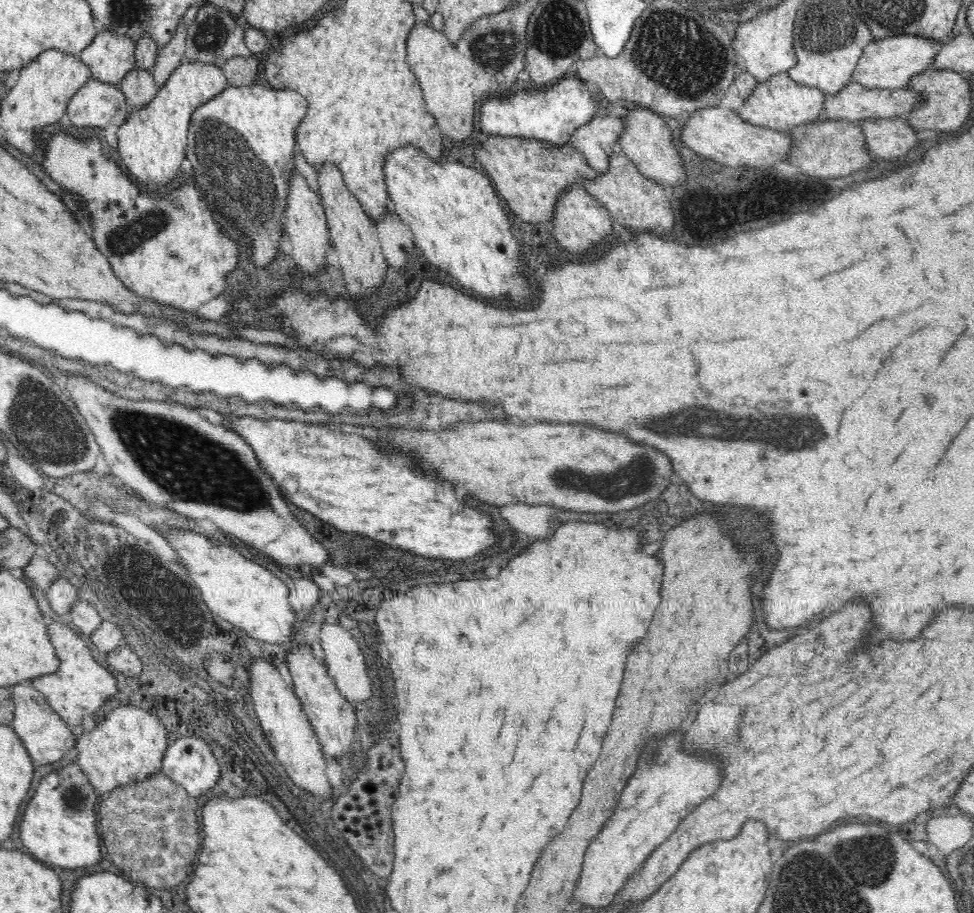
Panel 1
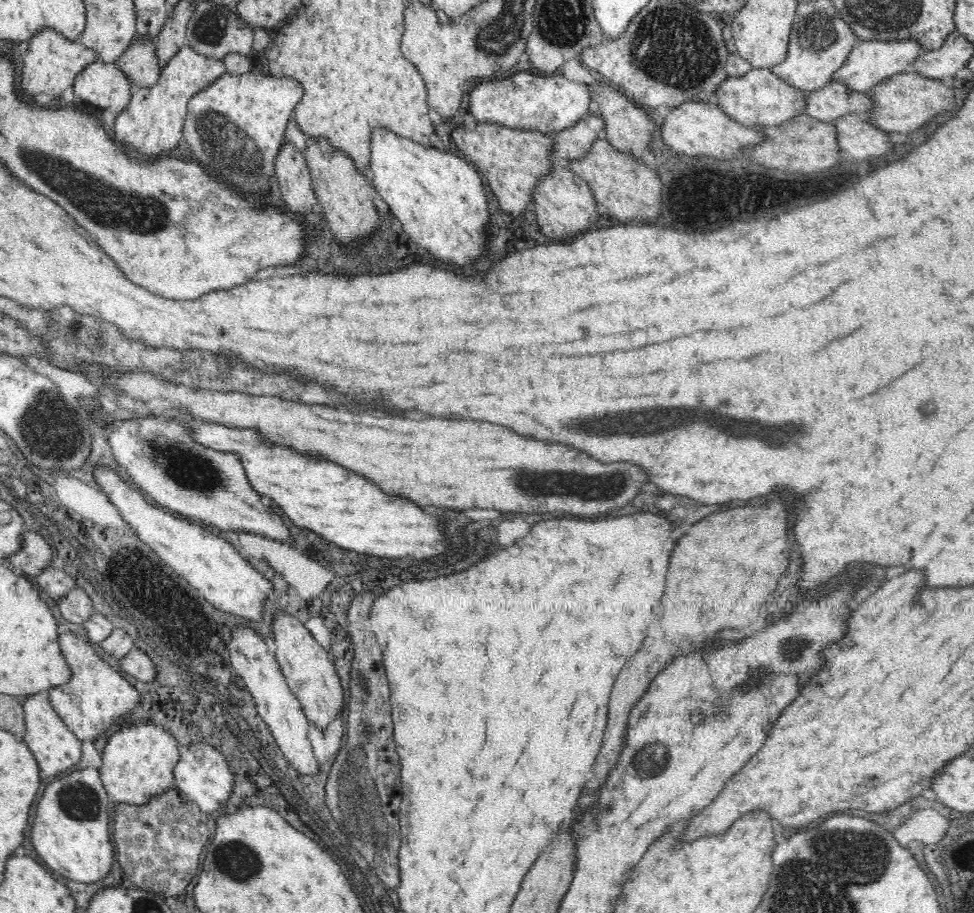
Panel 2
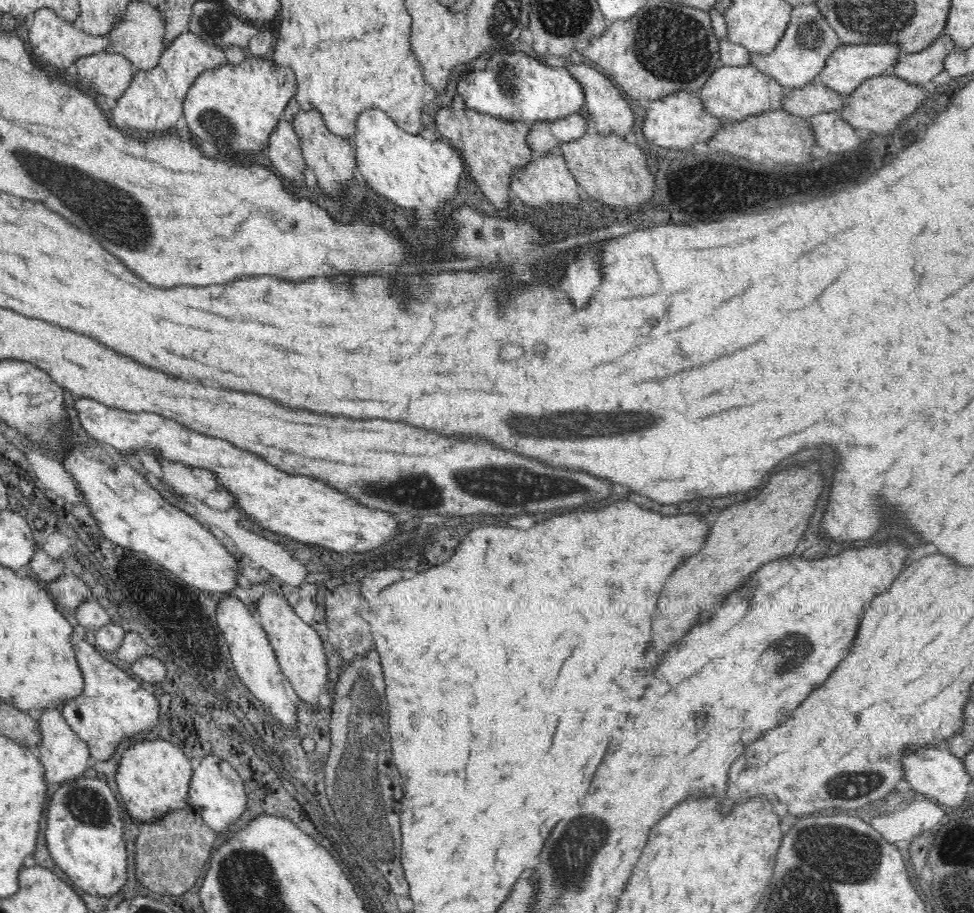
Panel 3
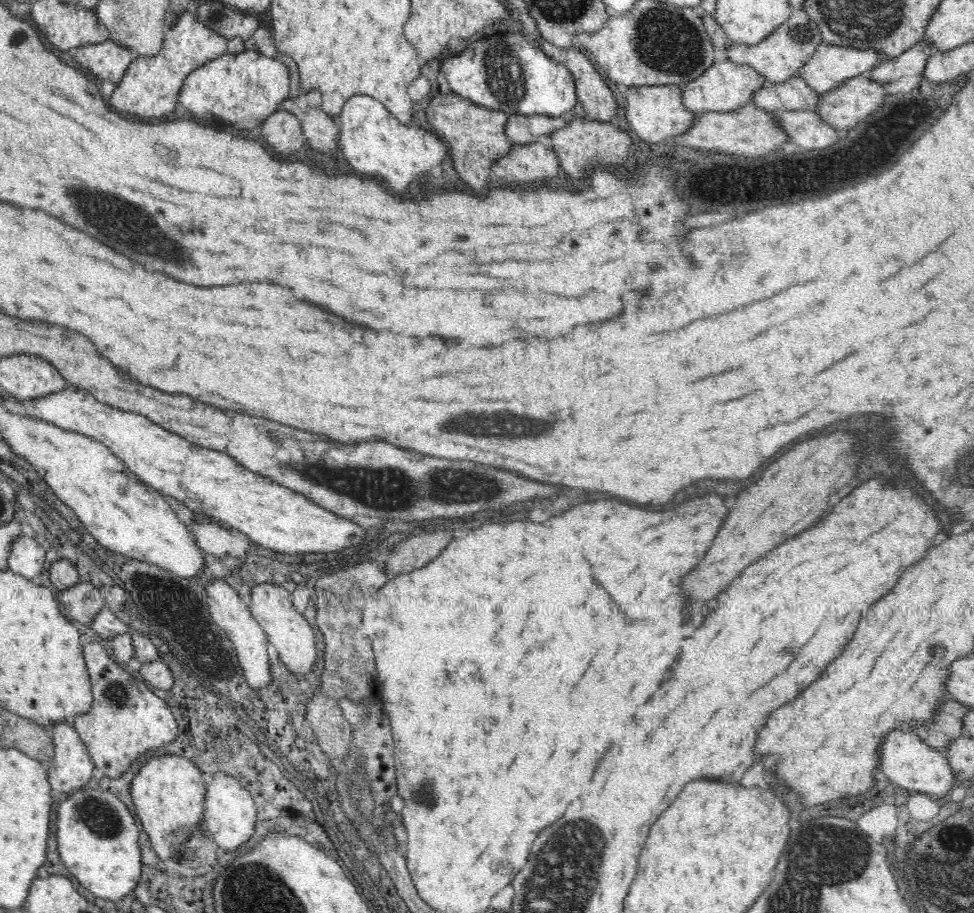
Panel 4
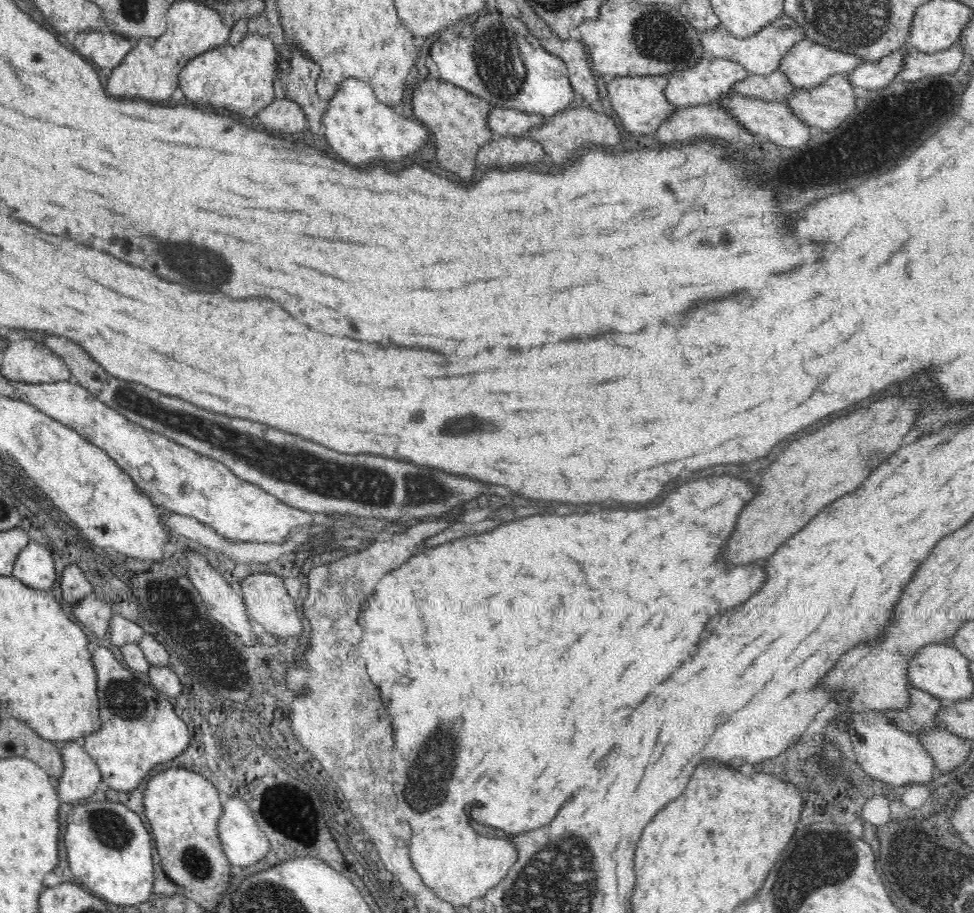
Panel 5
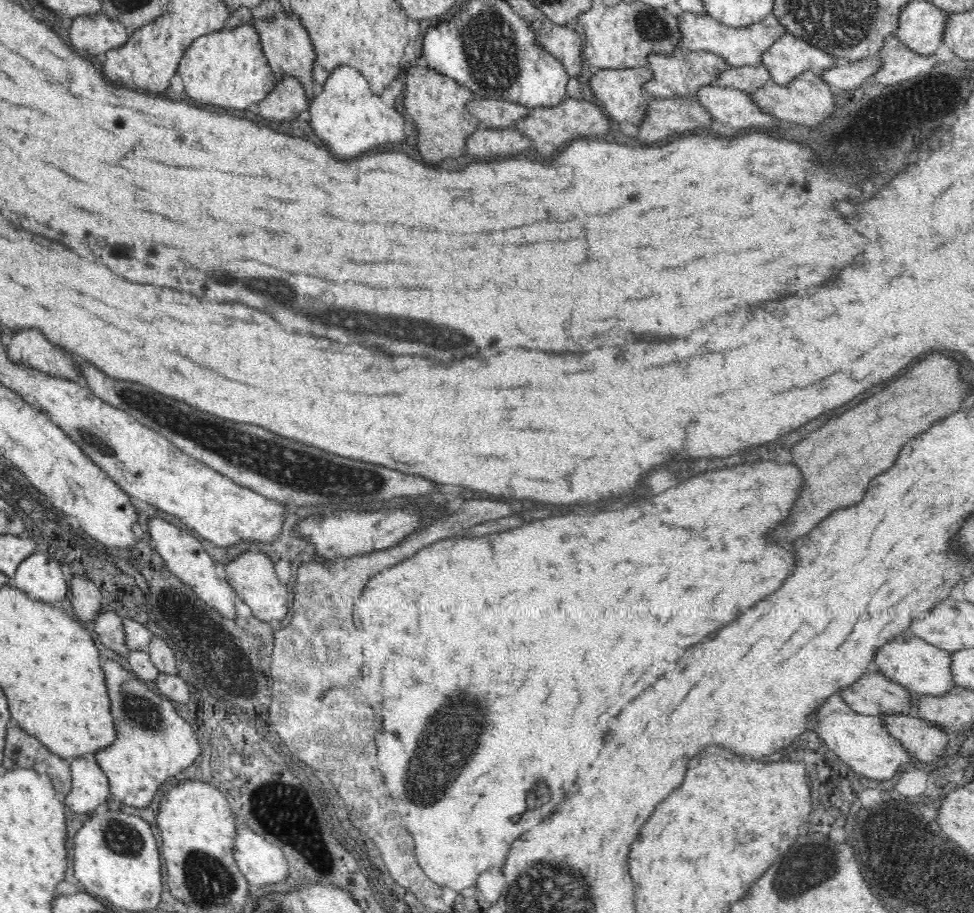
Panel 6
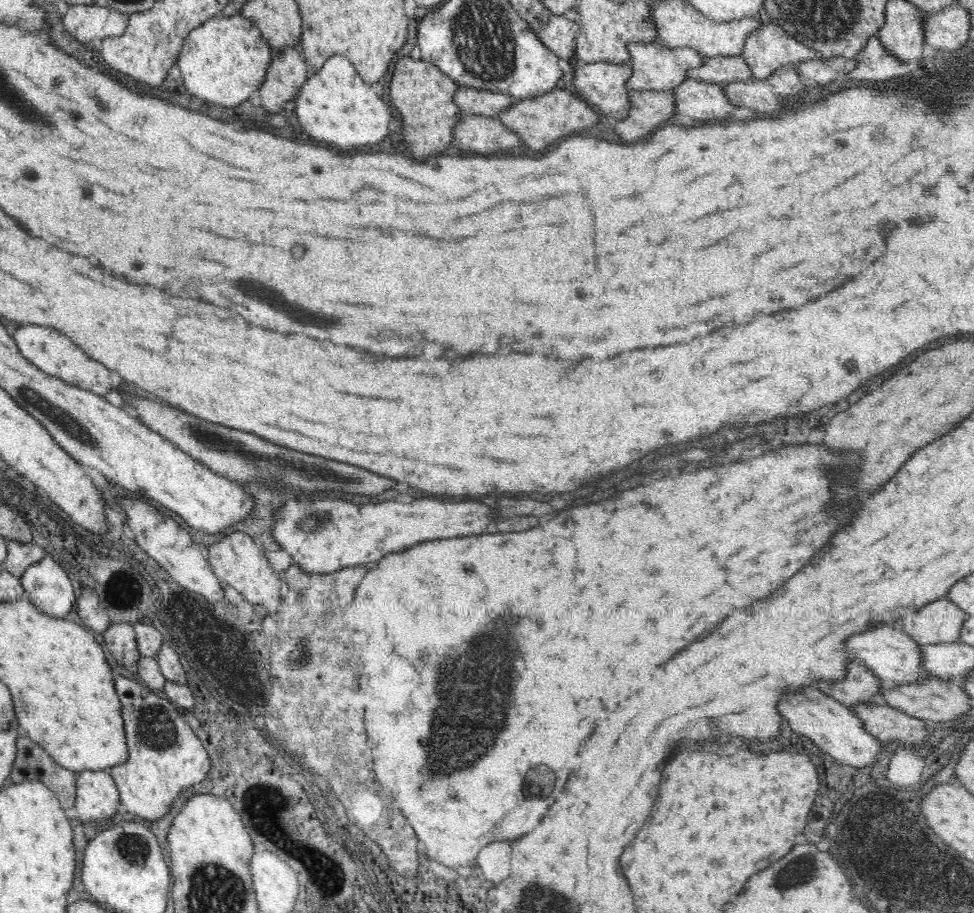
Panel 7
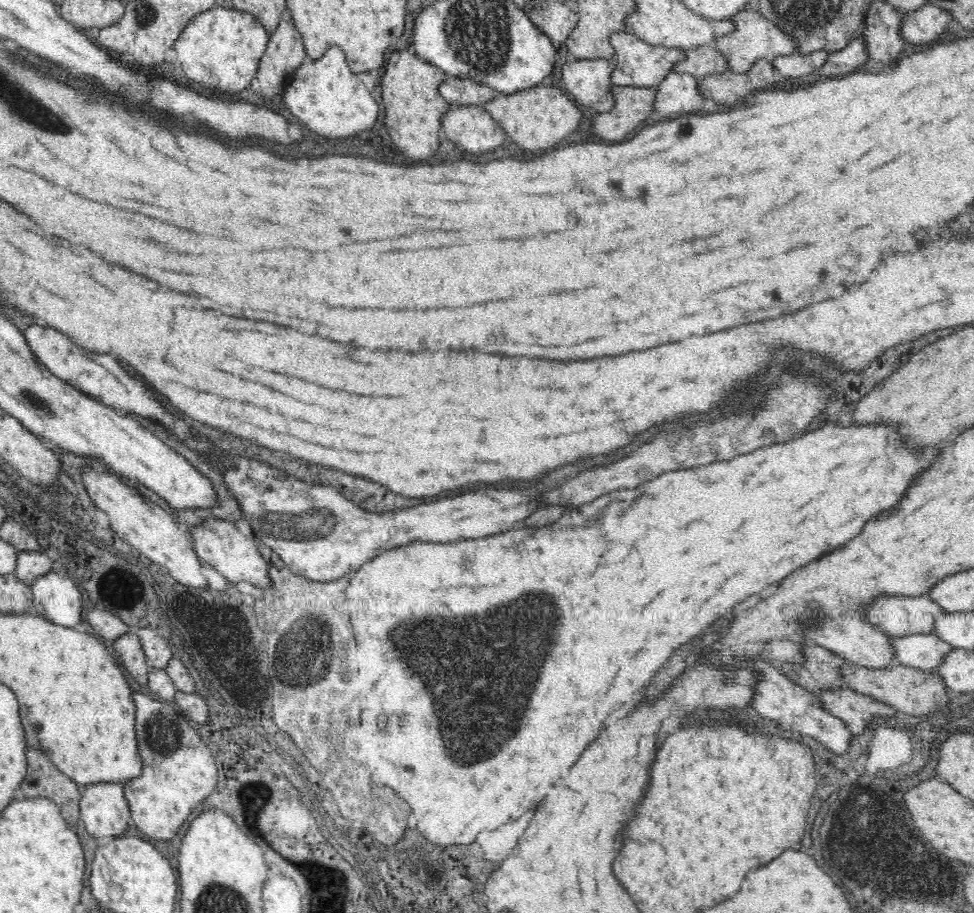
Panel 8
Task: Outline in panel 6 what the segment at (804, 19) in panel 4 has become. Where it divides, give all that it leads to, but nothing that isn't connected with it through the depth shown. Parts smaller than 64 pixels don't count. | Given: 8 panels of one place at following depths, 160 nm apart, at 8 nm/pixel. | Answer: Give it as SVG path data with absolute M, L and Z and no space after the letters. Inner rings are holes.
M683 12L679 18L682 40L681 48L690 51L706 51L721 56L732 67L759 67L763 64L763 54L787 32L784 25L769 14L760 22L749 27L734 28L718 22L710 15L696 15Z

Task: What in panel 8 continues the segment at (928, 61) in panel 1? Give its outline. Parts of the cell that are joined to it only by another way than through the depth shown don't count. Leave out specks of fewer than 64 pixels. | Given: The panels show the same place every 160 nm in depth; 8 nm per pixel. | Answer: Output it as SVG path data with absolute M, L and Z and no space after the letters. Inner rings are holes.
M744 9L736 13L732 21L735 22L735 29L729 35L718 37L714 46L728 59L735 73L750 72L762 58L775 59L800 52L799 43L760 12Z

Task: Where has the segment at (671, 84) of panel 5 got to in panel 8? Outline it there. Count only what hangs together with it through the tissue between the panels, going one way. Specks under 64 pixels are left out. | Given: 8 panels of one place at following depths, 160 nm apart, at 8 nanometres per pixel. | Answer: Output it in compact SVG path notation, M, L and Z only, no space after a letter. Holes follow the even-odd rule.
M620 31L611 38L611 45L615 48L614 58L617 60L615 71L611 74L611 81L616 86L657 87L675 66L685 59L686 51L672 47L657 47L644 42L631 31Z

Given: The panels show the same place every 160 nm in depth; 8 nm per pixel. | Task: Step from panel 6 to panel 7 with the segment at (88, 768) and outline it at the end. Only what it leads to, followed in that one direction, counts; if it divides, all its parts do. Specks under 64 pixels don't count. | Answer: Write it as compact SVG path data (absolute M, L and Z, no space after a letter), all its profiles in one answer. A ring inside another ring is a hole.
M104 770L77 773L74 806L85 824L106 820L122 809L114 779Z

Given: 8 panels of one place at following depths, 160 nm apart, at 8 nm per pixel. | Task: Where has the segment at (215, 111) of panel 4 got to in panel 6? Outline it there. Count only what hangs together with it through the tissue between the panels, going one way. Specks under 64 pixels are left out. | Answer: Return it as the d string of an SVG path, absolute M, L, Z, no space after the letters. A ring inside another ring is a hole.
M248 23L233 30L224 28L221 31L208 33L193 40L181 58L177 74L182 79L184 90L190 98L194 98L202 104L214 104L214 106L236 108L236 110L246 110L252 104L258 105L271 94L276 85L276 79L266 60L259 34L253 25Z

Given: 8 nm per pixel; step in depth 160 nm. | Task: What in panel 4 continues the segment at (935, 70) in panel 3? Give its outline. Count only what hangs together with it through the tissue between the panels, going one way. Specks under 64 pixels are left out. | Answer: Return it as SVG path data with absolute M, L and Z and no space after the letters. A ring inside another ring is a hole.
M926 39L915 44L900 56L880 61L867 75L870 80L882 83L895 82L902 76L923 77L928 57L934 52L933 44Z

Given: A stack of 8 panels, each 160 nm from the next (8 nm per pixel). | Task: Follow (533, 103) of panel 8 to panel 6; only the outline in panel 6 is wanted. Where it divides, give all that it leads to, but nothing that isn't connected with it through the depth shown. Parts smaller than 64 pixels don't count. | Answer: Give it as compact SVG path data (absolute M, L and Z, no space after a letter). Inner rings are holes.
M564 99L559 105L548 108L530 109L527 117L517 120L514 128L527 136L533 143L533 148L538 151L541 159L552 158L554 152L562 150L564 146L570 142L580 138L580 136L589 136L588 134L596 134L596 130L610 120L608 114L602 112L602 107L588 104L588 102L580 102L580 100Z

